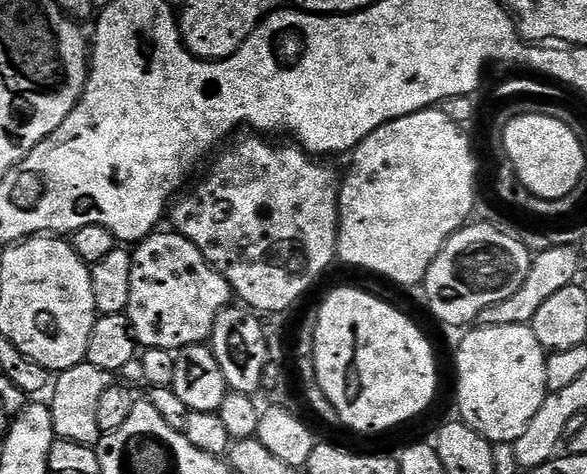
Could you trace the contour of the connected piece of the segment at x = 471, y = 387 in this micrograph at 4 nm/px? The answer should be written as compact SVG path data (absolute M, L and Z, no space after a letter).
M492 324L470 331L458 344L458 412L462 415L459 416L461 423L479 432L495 446L513 446L520 434L528 430L528 422L536 418L536 410L540 410L548 395L544 378L548 353L525 324Z

